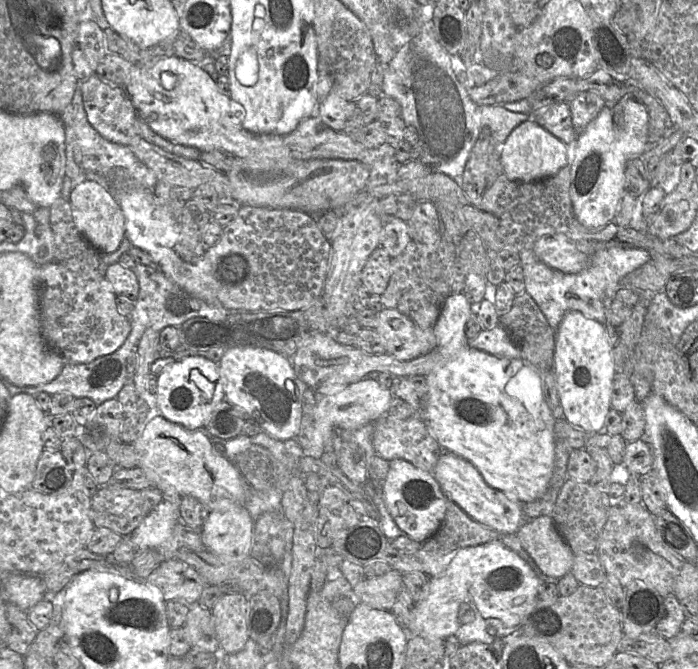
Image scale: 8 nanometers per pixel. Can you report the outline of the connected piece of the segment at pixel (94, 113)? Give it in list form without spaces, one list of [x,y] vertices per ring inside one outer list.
[[[95,74],[80,82],[87,119],[102,137],[124,146],[135,143],[141,138],[138,132],[140,119],[123,87],[107,82]]]

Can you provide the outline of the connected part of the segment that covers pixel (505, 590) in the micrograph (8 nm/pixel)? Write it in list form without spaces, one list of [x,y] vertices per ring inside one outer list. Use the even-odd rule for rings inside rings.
[[[500,539],[462,548],[439,575],[431,577],[427,595],[414,604],[407,632],[430,640],[455,636],[460,644],[474,641],[490,644],[509,635],[520,635],[521,627],[537,600],[541,582],[536,570]]]

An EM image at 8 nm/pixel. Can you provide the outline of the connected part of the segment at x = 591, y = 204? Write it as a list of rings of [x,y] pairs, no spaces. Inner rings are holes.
[[[601,68],[585,77],[569,77],[577,81],[577,92],[595,91],[606,102],[598,116],[578,134],[574,145],[569,146],[571,168],[570,197],[577,220],[589,229],[598,229],[615,220],[617,210],[625,192],[625,166],[633,158],[641,157],[648,147],[650,137],[649,114],[645,105],[632,94],[632,88],[620,82]]]

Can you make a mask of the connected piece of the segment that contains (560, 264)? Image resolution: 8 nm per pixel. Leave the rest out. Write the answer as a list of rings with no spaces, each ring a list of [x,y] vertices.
[[[547,234],[538,239],[532,250],[549,267],[562,273],[574,274],[583,271],[590,256],[579,250],[564,234]]]

